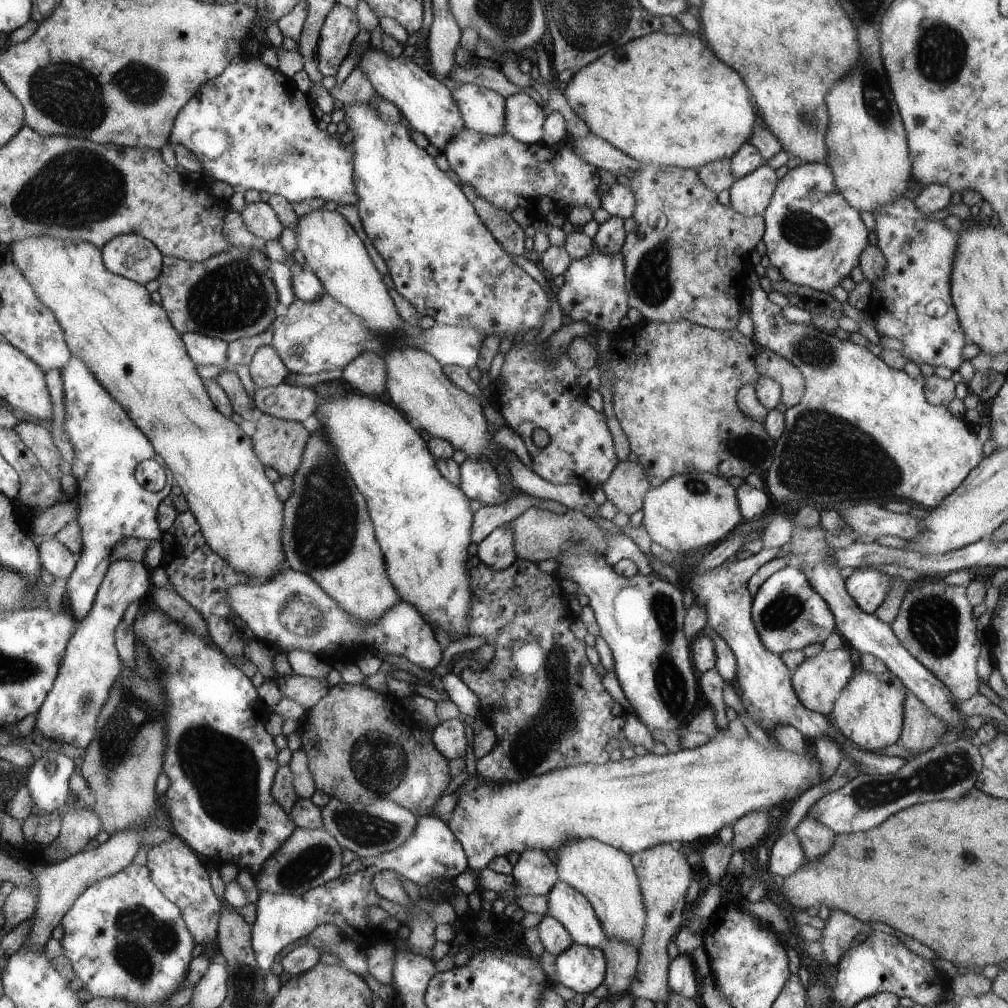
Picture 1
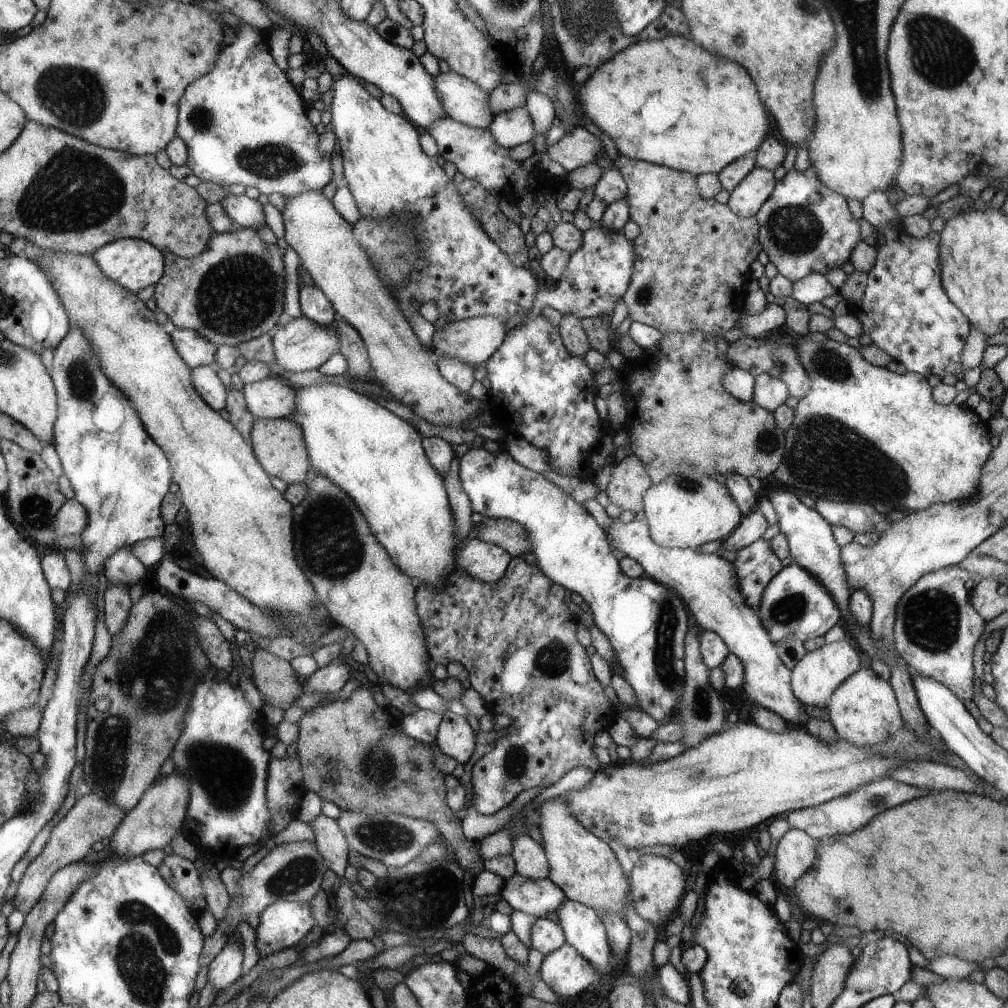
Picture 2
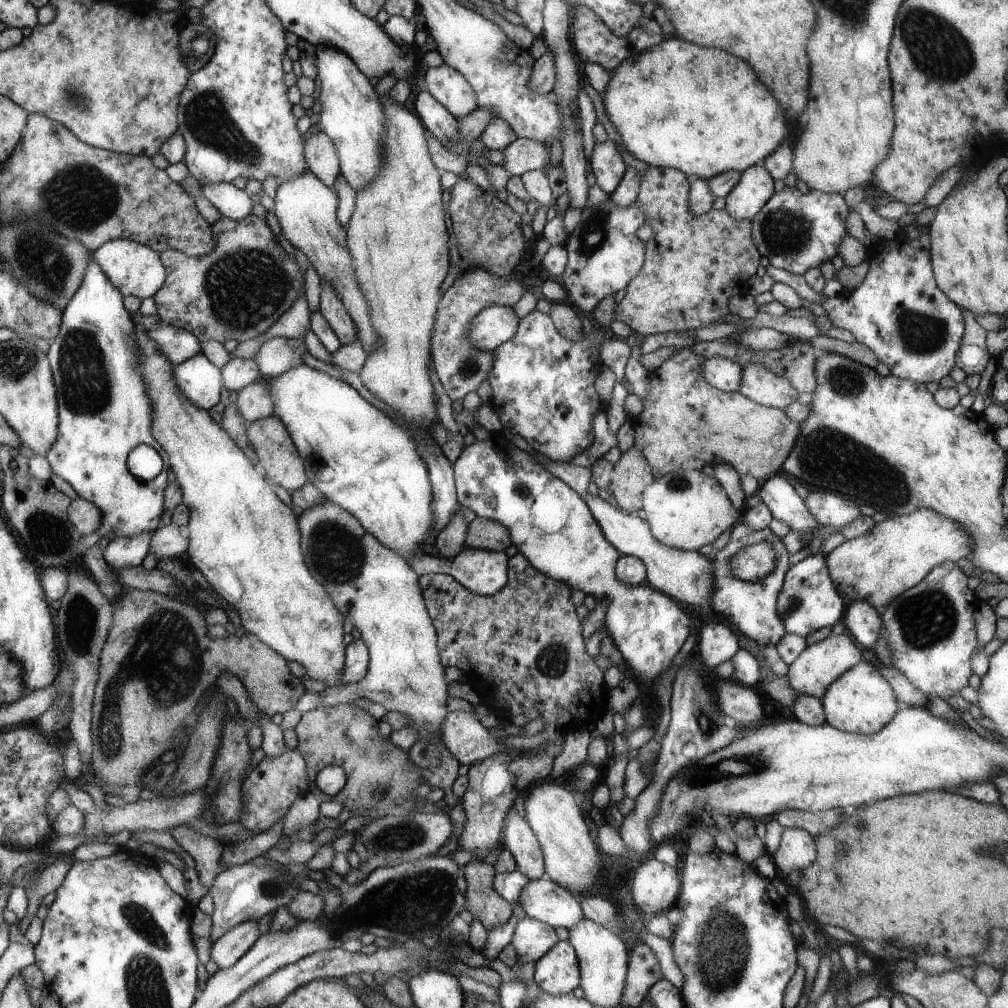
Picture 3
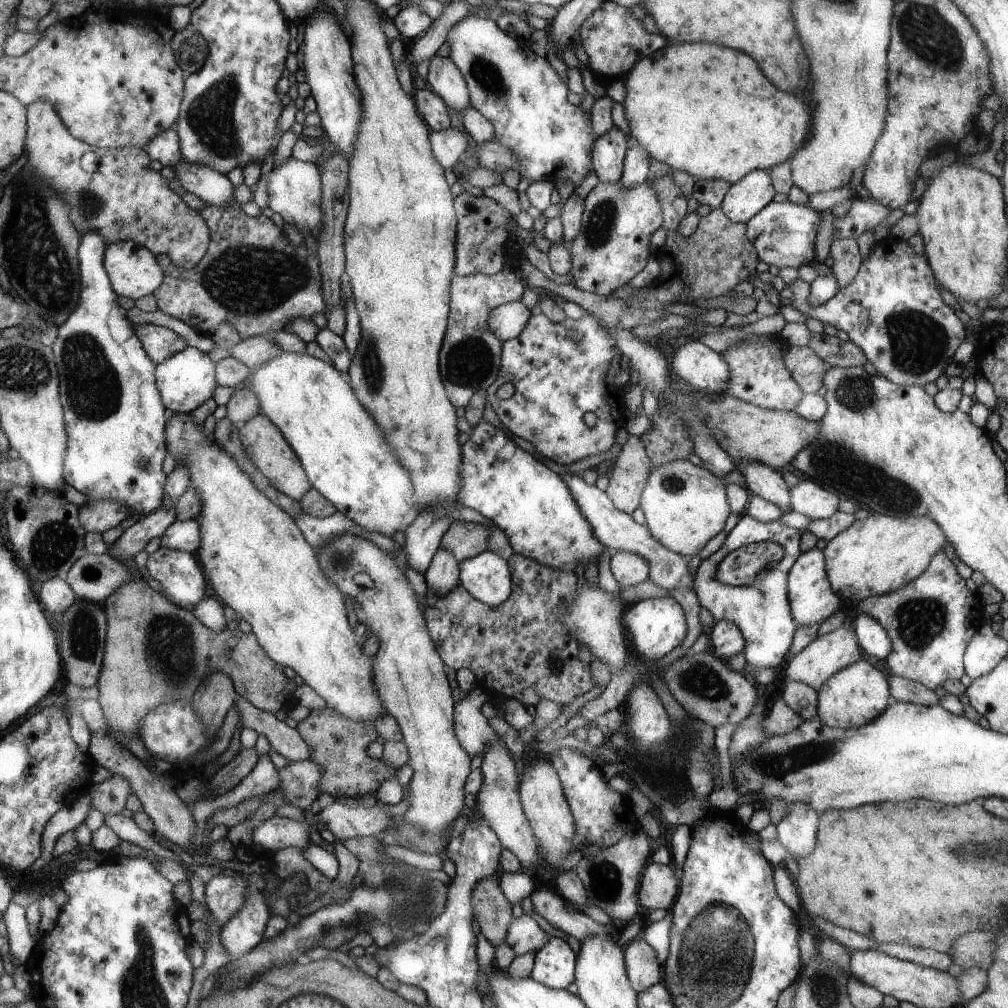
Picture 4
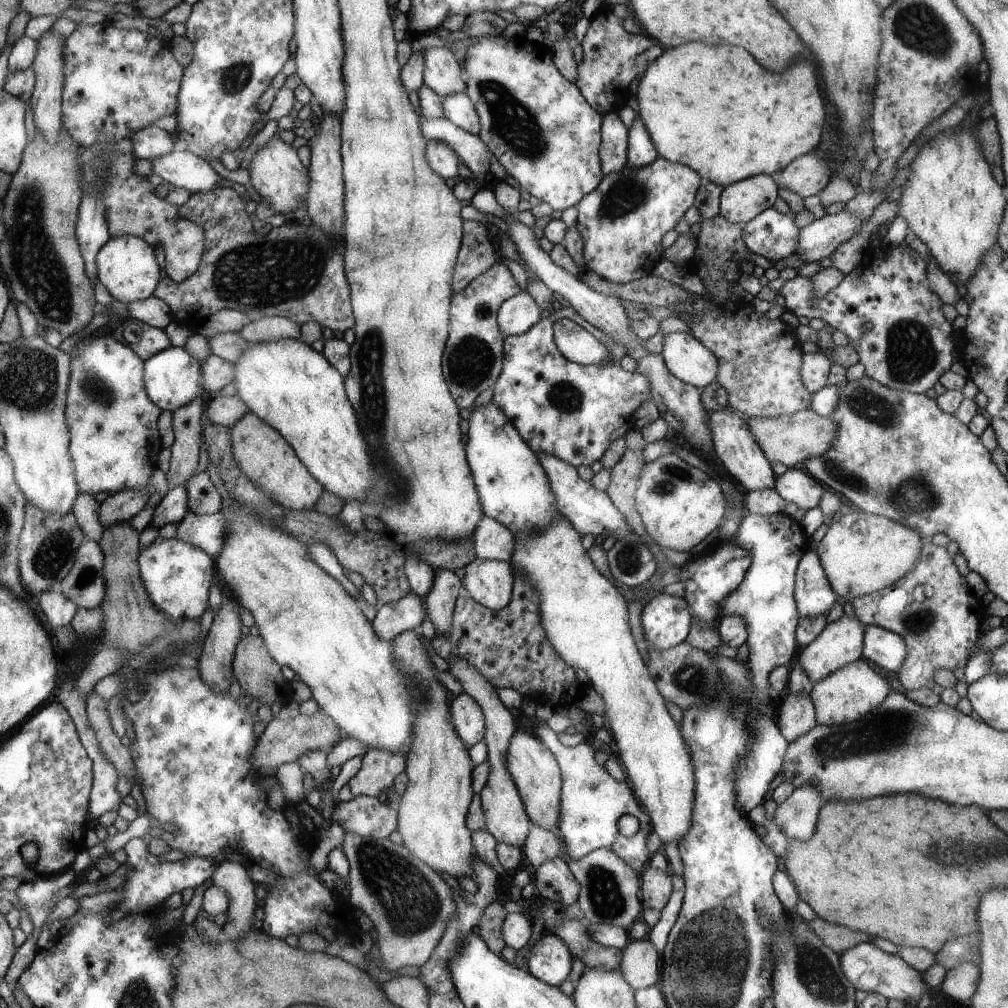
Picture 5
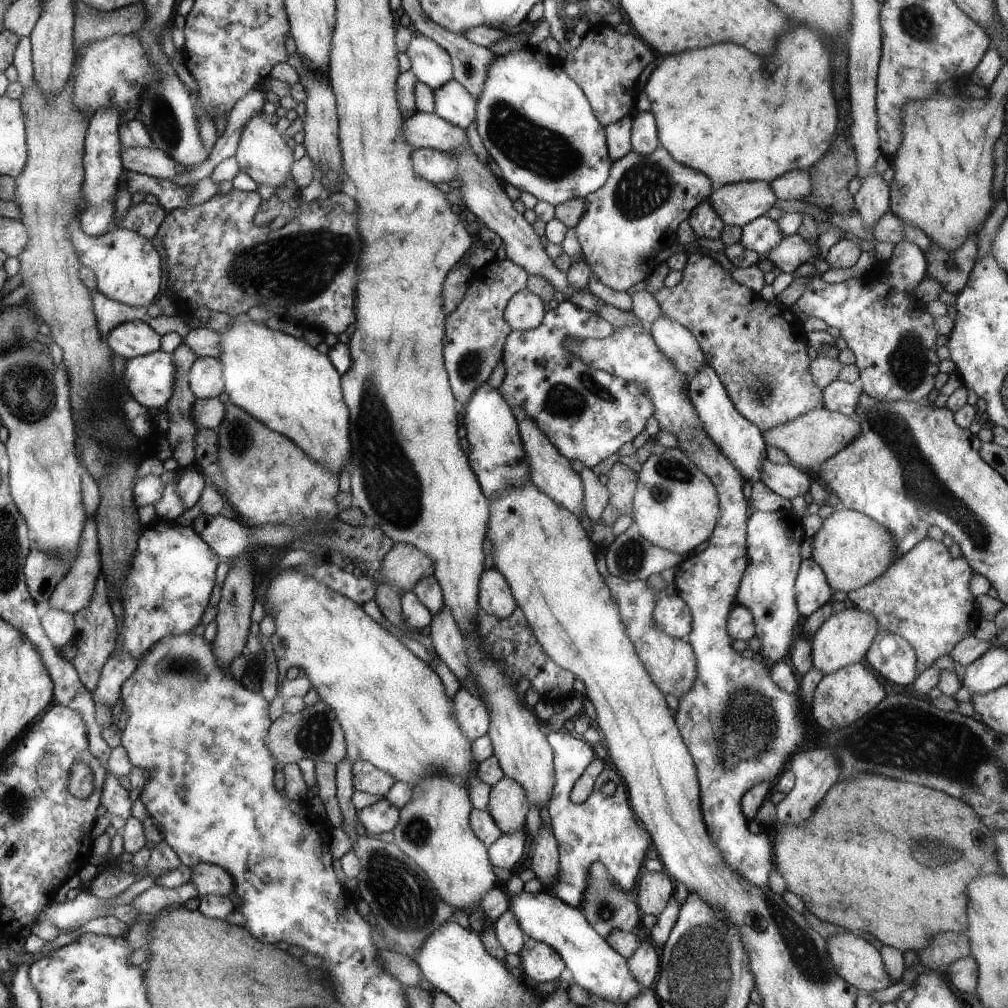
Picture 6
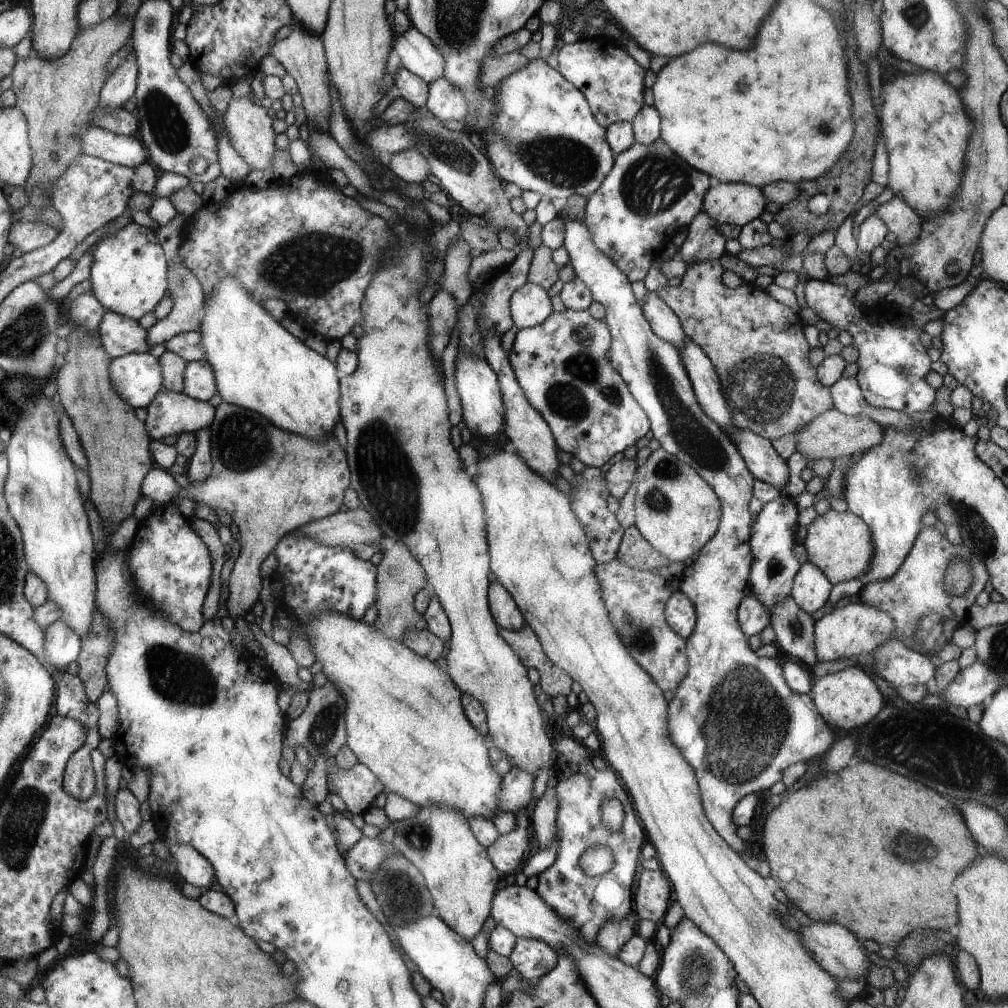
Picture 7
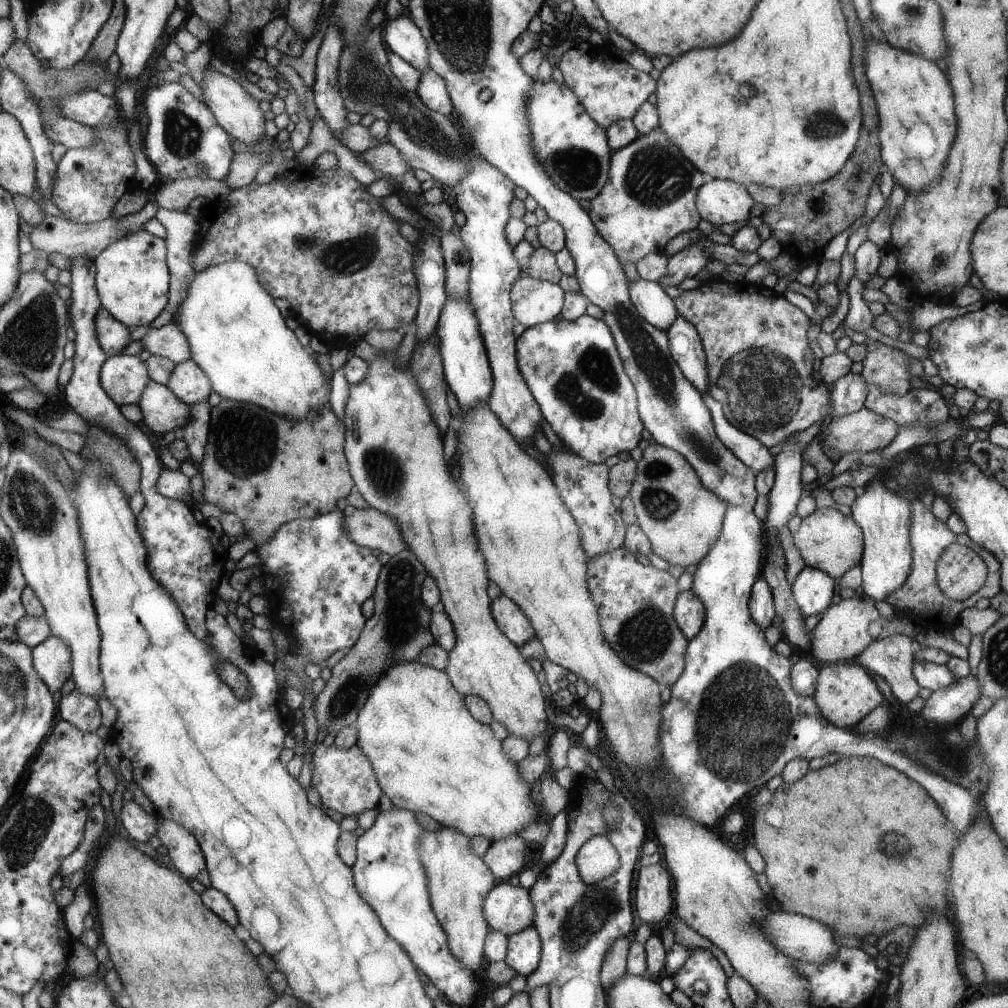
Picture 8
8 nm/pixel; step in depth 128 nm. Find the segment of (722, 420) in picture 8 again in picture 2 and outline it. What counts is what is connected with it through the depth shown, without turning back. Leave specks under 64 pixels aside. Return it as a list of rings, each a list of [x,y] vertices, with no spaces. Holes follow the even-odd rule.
[[[816,500],[815,509],[831,526],[844,526],[855,534],[877,532],[882,534],[892,526],[888,515],[876,511],[872,503]]]

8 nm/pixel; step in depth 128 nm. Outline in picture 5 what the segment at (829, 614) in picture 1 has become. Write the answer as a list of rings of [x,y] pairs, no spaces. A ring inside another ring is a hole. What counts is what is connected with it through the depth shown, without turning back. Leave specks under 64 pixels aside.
[[[808,548],[796,570],[794,600],[799,618],[824,616],[824,612],[836,602],[836,595],[827,579],[819,553]]]

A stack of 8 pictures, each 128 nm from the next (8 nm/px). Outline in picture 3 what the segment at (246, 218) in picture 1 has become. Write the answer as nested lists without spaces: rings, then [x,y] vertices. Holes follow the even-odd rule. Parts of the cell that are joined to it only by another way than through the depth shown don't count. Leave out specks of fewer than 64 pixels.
[[[208,181],[202,183],[202,194],[206,197],[206,200],[212,202],[212,204],[218,209],[218,212],[222,217],[229,218],[230,220],[244,220],[247,216],[252,215],[253,202],[250,195],[245,190],[238,189],[233,183],[209,183]]]

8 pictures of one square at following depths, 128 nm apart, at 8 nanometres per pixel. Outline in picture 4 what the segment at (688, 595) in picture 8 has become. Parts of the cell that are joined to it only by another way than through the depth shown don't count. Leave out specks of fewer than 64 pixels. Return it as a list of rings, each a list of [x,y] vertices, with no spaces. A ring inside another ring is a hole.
[[[652,598],[640,600],[632,606],[628,606],[628,612],[624,612],[624,628],[628,628],[628,634],[632,639],[633,652],[649,664],[658,664],[666,660],[666,654],[674,648],[680,648],[688,634],[688,624],[684,620],[682,606],[674,598]]]

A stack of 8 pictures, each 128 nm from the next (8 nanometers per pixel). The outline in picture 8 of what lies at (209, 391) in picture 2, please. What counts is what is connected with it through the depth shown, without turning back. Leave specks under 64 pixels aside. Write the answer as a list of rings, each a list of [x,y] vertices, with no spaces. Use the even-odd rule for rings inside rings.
[[[138,355],[108,357],[100,368],[99,382],[108,397],[118,406],[140,401],[146,384],[150,381],[144,362]]]

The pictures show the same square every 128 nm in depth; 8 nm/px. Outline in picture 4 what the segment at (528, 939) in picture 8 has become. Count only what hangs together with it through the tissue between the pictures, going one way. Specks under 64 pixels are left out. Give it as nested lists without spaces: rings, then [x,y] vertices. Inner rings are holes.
[[[548,937],[548,942],[535,952],[530,977],[548,988],[564,989],[575,982],[578,954],[560,937]]]

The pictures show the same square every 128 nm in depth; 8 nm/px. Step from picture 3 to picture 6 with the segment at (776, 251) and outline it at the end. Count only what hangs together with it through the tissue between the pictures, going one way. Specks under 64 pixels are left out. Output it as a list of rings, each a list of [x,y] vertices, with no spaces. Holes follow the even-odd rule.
[[[764,214],[742,227],[742,238],[739,243],[764,258],[768,256],[768,252],[772,252],[772,248],[783,242],[783,238],[784,232],[778,222]]]

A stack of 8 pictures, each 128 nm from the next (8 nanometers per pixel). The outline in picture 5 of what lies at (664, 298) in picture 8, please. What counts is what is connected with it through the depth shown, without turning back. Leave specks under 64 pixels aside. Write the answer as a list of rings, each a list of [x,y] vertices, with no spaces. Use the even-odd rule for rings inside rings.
[[[664,333],[661,356],[671,374],[686,384],[702,390],[716,382],[718,358],[693,334]]]

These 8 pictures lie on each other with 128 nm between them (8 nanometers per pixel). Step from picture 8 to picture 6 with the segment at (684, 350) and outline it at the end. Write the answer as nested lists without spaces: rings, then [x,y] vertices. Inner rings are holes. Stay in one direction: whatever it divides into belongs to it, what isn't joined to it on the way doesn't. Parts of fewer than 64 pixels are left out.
[[[710,365],[702,366],[692,376],[688,385],[688,394],[692,404],[695,405],[696,412],[699,412],[699,419],[703,421],[704,428],[711,439],[719,445],[720,452],[723,452],[724,456],[727,456],[728,460],[731,460],[732,464],[743,473],[746,481],[750,483],[760,481],[762,476],[760,468],[764,458],[767,457],[763,432],[736,410],[720,378]]]

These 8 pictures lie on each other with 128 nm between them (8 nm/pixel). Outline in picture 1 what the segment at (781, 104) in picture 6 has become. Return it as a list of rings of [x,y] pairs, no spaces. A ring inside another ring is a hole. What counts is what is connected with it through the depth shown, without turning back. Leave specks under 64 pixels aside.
[[[654,32],[650,36],[644,36],[640,40],[634,40],[632,44],[624,44],[620,50],[612,50],[608,52],[608,56],[602,55],[594,63],[590,63],[587,67],[581,68],[574,73],[571,80],[561,86],[561,93],[568,101],[568,104],[579,118],[584,120],[590,128],[590,132],[596,136],[613,144],[620,152],[636,158],[638,162],[647,165],[660,165],[665,167],[676,168],[692,168],[698,170],[708,162],[714,160],[724,160],[724,158],[731,158],[736,152],[740,150],[744,143],[750,140],[752,132],[755,131],[756,124],[758,124],[758,114],[756,108],[752,104],[752,96],[750,90],[746,88],[744,80],[740,78],[738,72],[734,72],[732,68],[728,68],[726,64],[722,64],[712,50],[696,36],[692,34],[680,34],[680,36],[668,36],[664,32]]]

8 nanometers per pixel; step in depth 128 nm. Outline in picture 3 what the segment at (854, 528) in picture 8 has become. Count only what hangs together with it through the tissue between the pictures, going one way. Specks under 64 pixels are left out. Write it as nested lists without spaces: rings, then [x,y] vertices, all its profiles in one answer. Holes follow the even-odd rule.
[[[924,508],[904,516],[890,516],[874,523],[874,528],[858,538],[846,539],[843,544],[825,555],[831,578],[840,594],[848,600],[864,600],[873,606],[880,616],[903,592],[915,587],[922,579],[942,563],[957,563],[972,552],[972,540],[951,517],[942,516],[932,509]]]

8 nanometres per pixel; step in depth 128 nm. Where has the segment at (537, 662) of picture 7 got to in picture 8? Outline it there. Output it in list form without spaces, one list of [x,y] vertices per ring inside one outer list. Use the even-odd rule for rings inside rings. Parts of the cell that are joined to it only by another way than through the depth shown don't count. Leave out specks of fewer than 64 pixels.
[[[536,638],[528,642],[524,647],[520,647],[520,650],[523,657],[541,660],[543,663],[542,677],[552,690],[552,693],[564,692],[565,688],[572,688],[572,672],[568,672],[568,670],[561,668],[558,664],[547,660],[543,644]]]

